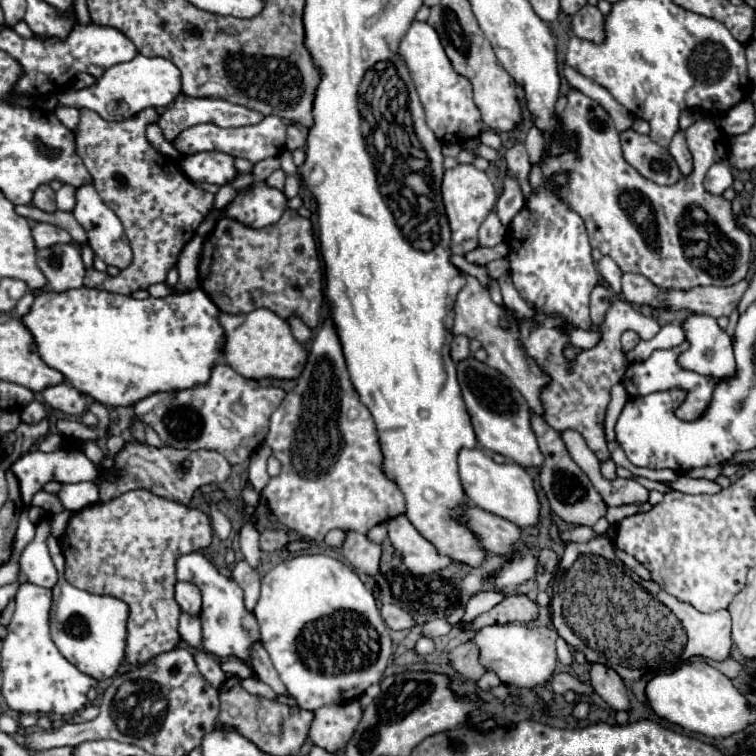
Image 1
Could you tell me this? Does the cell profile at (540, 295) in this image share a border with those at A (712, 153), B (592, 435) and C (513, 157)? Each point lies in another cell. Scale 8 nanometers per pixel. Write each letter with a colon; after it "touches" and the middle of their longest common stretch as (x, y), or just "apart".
A: touches (577, 213)
B: touches (554, 313)
C: touches (529, 183)

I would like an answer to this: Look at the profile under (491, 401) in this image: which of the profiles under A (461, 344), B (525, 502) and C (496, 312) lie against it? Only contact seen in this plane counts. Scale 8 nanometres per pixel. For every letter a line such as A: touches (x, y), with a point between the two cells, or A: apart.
A: touches (463, 358)
B: touches (518, 463)
C: touches (512, 384)

